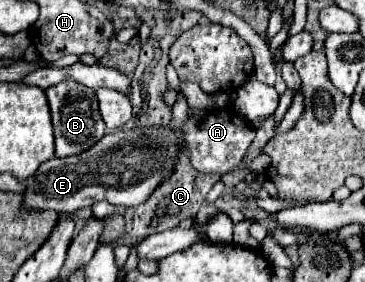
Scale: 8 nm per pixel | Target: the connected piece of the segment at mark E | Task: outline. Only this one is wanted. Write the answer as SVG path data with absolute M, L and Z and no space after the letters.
M177 92L173 106L171 128L135 128L105 134L93 148L69 158L51 158L25 180L23 208L29 212L55 210L59 214L73 214L79 208L93 206L95 202L109 202L121 206L137 206L149 198L163 178L173 172L177 160L177 144L181 140L181 126L189 116L187 100Z

